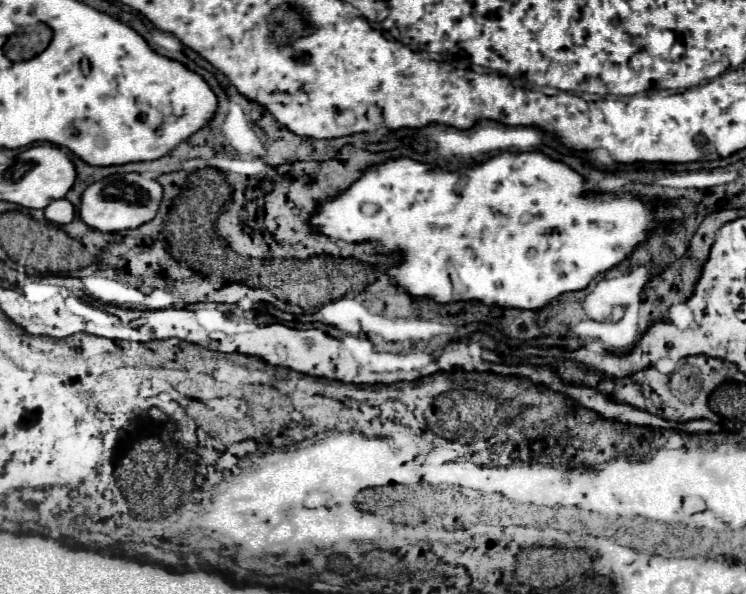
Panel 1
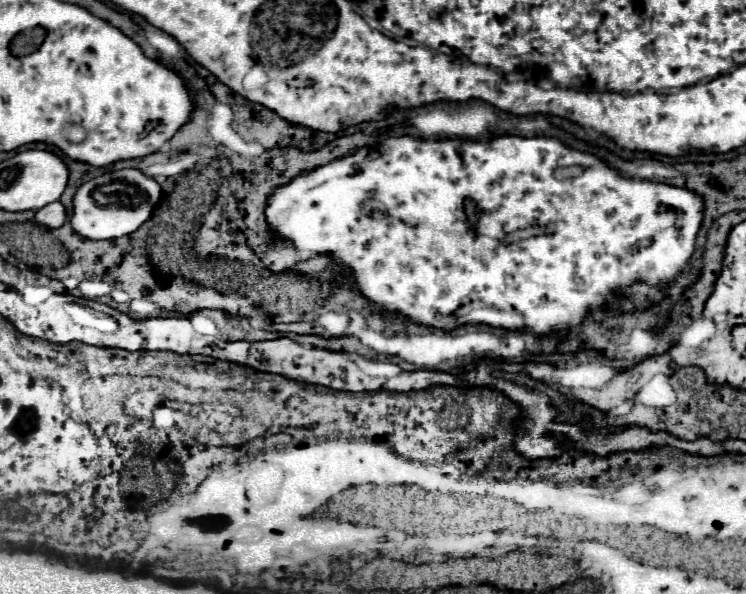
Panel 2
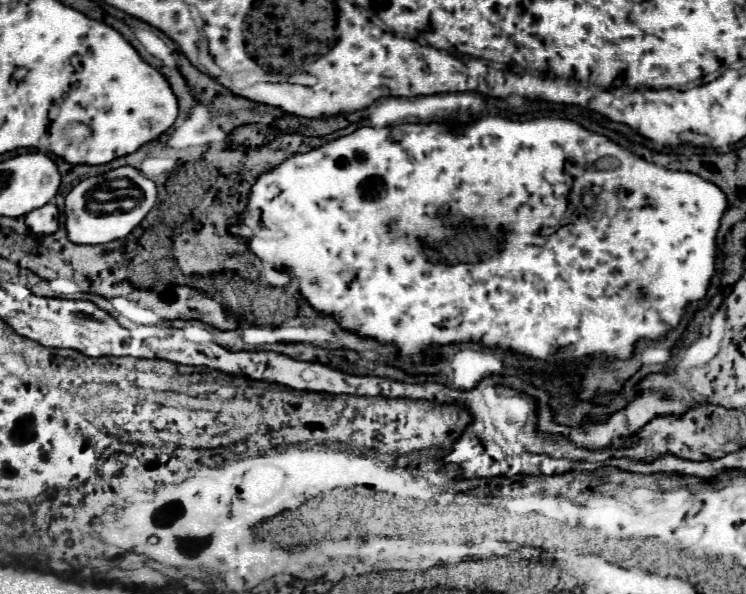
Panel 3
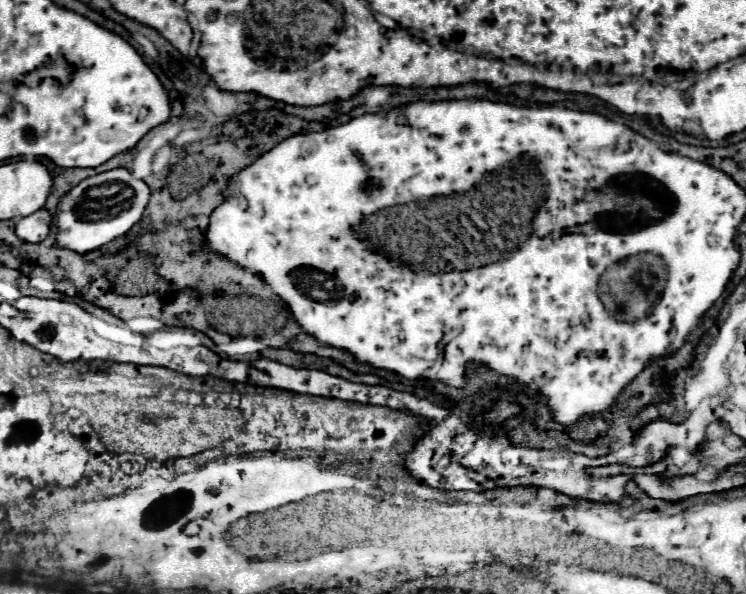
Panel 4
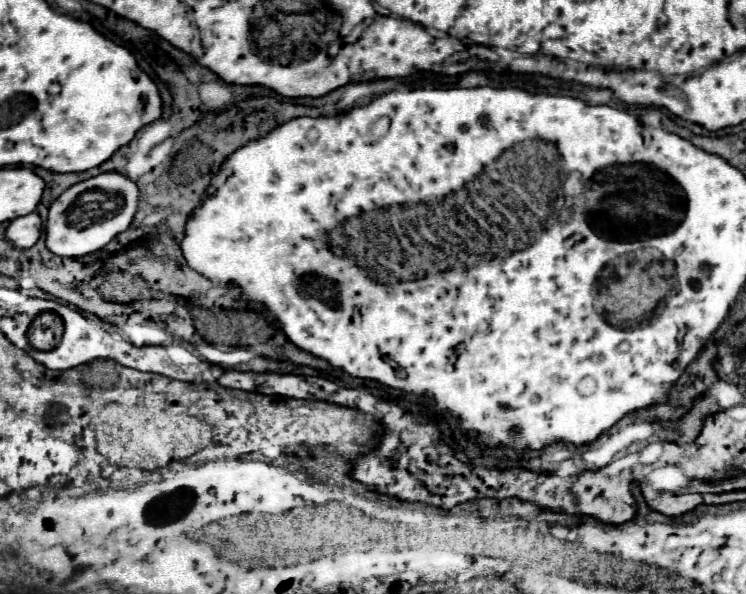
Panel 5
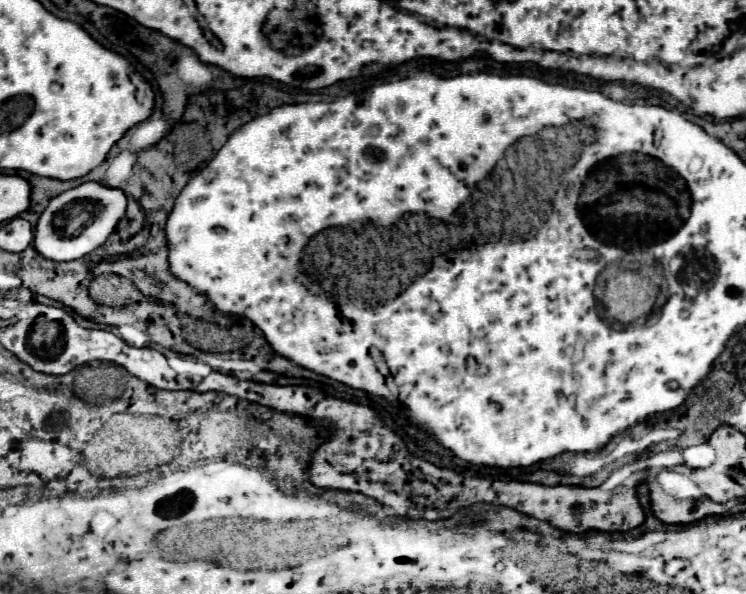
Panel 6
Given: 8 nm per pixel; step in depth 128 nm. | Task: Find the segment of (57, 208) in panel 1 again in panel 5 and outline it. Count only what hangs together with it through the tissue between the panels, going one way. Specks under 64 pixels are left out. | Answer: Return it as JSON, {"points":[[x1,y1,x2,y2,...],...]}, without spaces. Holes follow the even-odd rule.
{"points":[[38,212,20,216,6,228,8,240,18,248,32,248,42,234,42,218]]}

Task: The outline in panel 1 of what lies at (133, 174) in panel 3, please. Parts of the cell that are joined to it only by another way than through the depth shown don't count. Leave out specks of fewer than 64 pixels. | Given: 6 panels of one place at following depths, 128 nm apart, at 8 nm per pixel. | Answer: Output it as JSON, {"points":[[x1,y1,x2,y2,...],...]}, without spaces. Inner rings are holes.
{"points":[[116,174,110,178,104,178,100,182,90,184,82,194,82,206,80,206,80,218,94,230,100,232,116,232,116,230,128,230,138,228,144,222,150,222,158,206,162,202,162,186,152,180,144,178,140,174]]}

